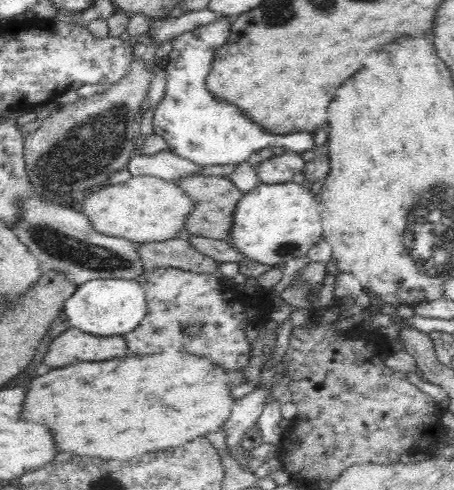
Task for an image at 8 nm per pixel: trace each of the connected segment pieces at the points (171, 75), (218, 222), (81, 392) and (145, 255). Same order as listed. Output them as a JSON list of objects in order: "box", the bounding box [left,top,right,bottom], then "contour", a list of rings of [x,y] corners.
[{"box":[154,15,315,167],"contour":[[[226,15],[208,24],[183,32],[172,40],[173,49],[163,64],[168,71],[164,97],[154,111],[154,133],[167,141],[167,151],[204,167],[240,165],[263,148],[282,147],[304,153],[315,149],[314,133],[272,135],[234,106],[210,94],[206,79],[212,68],[215,50],[228,42],[231,22]]]},{"box":[174,174,244,240],"contour":[[[204,174],[183,176],[174,182],[186,193],[186,196],[192,198],[192,203],[194,203],[194,209],[185,220],[185,231],[191,235],[229,240],[233,212],[236,204],[244,196],[242,192],[238,191],[233,182],[226,177],[206,176]]]},{"box":[22,352,237,460],"contour":[[[162,352],[162,354],[152,354],[152,356],[122,356],[120,360],[112,358],[112,360],[104,360],[104,362],[96,362],[96,364],[78,362],[78,364],[70,364],[66,368],[56,368],[56,370],[44,374],[44,376],[38,375],[36,380],[30,382],[22,416],[24,416],[24,420],[34,420],[34,422],[40,422],[40,424],[48,424],[54,432],[58,452],[72,452],[72,454],[80,454],[80,456],[98,456],[98,458],[104,458],[104,460],[108,460],[108,458],[130,460],[134,454],[173,449],[192,442],[196,438],[204,437],[208,432],[218,432],[220,428],[223,428],[224,423],[231,415],[234,404],[237,402],[230,395],[231,390],[230,375],[224,371],[222,366],[218,366],[212,360],[202,358],[202,356],[190,356],[188,352]]]},{"box":[137,238,220,274],"contour":[[[179,238],[141,243],[137,253],[146,271],[156,268],[180,268],[197,274],[220,271],[216,260],[194,250],[188,241]]]}]

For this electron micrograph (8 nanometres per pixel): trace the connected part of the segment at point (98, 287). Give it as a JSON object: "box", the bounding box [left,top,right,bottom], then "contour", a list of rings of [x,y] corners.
{"box":[63,278,146,336],"contour":[[[99,278],[83,282],[64,301],[63,310],[72,328],[98,336],[125,335],[146,316],[146,293],[137,279]]]}

